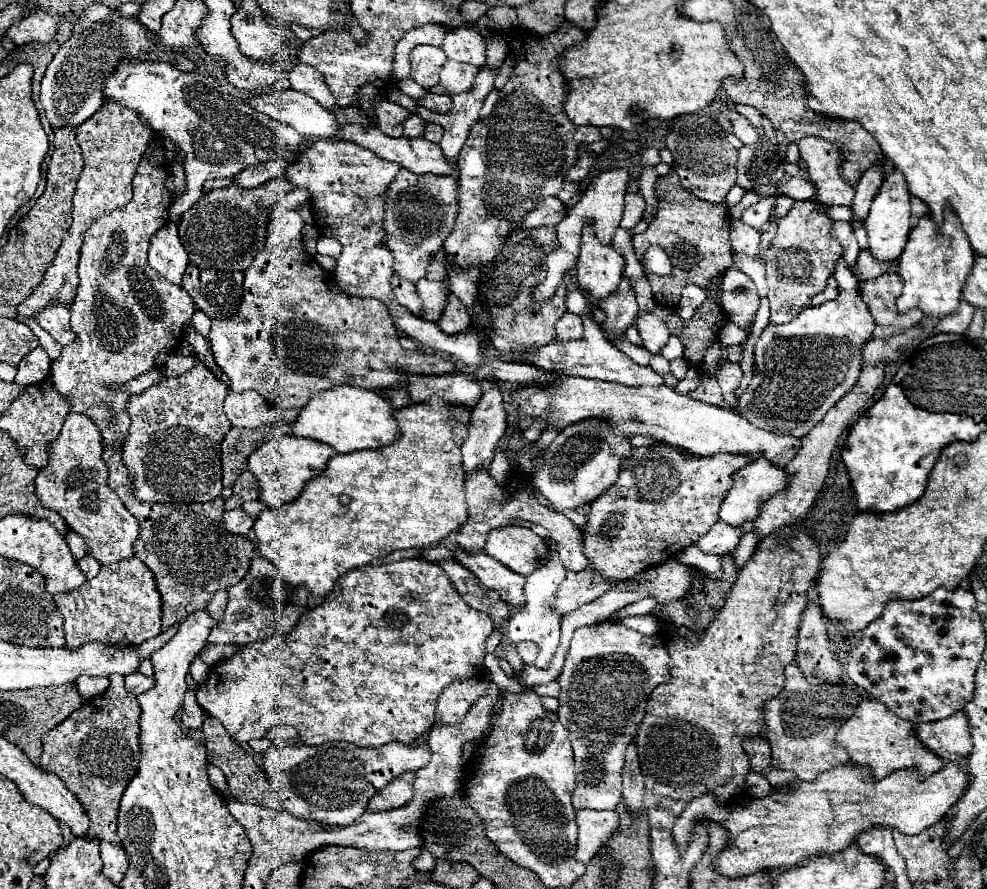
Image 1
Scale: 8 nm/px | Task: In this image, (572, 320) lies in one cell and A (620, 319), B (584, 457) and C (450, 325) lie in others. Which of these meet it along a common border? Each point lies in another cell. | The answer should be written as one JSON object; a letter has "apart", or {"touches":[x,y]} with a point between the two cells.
{"A":"apart","B":"apart","C":"apart"}

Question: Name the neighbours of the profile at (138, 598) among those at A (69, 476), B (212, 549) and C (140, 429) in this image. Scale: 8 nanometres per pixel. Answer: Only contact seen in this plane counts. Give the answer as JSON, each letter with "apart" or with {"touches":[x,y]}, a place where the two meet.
{"A":{"touches":[118,561]},"B":{"touches":[156,587]},"C":"apart"}

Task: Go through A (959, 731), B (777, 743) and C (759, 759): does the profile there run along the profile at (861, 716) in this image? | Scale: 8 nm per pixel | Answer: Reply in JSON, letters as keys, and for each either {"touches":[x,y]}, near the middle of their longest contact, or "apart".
{"A":{"touches":[927,746]},"B":{"touches":[841,726]},"C":"apart"}

